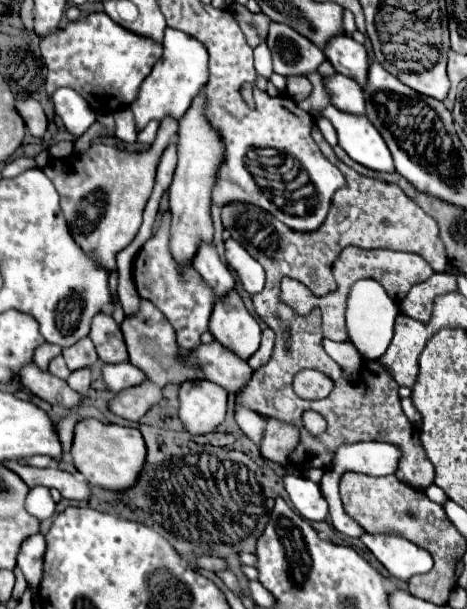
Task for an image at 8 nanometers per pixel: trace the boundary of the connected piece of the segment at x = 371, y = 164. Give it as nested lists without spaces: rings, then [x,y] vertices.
[[[334,105],[326,107],[320,115],[332,121],[332,125],[338,131],[340,147],[354,161],[372,171],[384,171],[384,173],[396,171],[388,145],[384,143],[378,129],[366,117],[342,113]]]

